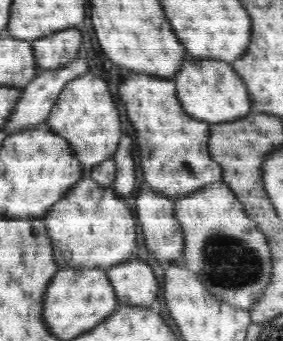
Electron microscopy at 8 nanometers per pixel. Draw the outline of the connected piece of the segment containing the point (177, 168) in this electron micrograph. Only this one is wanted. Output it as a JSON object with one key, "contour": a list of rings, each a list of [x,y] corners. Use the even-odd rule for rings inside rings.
{"contour":[[[128,76],[128,78],[124,80],[124,84],[120,84],[118,94],[120,94],[122,102],[124,102],[124,108],[126,108],[129,124],[132,124],[134,126],[134,130],[136,131],[136,144],[140,146],[140,148],[138,148],[138,156],[140,156],[140,168],[144,171],[145,188],[175,199],[182,198],[191,193],[196,193],[196,190],[203,189],[204,186],[212,185],[215,182],[223,180],[223,169],[211,158],[208,151],[208,142],[211,138],[211,123],[201,121],[200,119],[188,115],[187,111],[183,109],[182,103],[179,101],[178,94],[176,94],[175,82],[168,79],[162,79],[161,77],[152,78],[152,76]]]}

